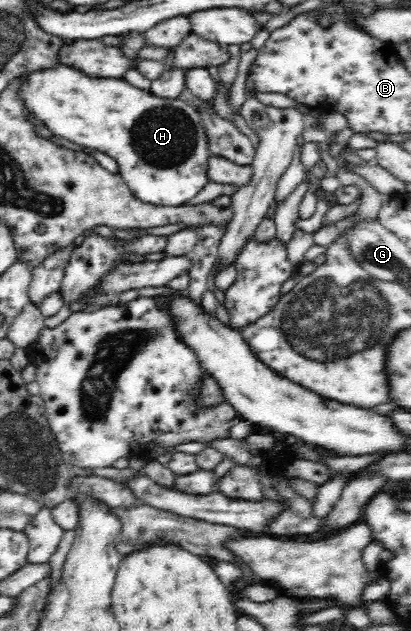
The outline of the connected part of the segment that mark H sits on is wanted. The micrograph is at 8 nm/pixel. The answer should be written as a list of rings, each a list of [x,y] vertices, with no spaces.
[[[62,63],[54,66],[54,68],[48,68],[48,70],[36,70],[36,72],[26,72],[22,74],[22,84],[18,88],[18,94],[24,105],[32,111],[34,117],[41,120],[44,126],[47,126],[55,136],[62,136],[70,142],[76,142],[80,146],[87,146],[97,150],[102,154],[107,154],[110,158],[115,158],[115,161],[119,166],[119,174],[124,179],[124,182],[129,186],[129,189],[134,193],[134,196],[144,202],[150,203],[156,206],[171,206],[177,207],[180,205],[186,205],[186,202],[191,198],[194,198],[210,180],[208,180],[208,156],[211,152],[208,150],[208,137],[206,136],[206,127],[202,125],[200,120],[200,113],[194,110],[187,102],[180,101],[178,98],[162,98],[158,95],[154,95],[147,90],[139,89],[130,85],[123,78],[94,78],[87,75],[81,70],[63,65]]]

